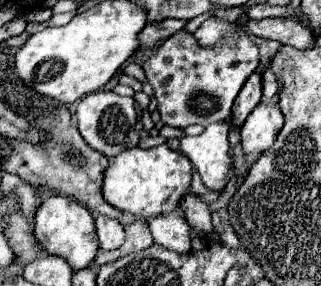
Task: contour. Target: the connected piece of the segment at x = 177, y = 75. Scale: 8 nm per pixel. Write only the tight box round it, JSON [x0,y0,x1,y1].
[142,28,258,128]

